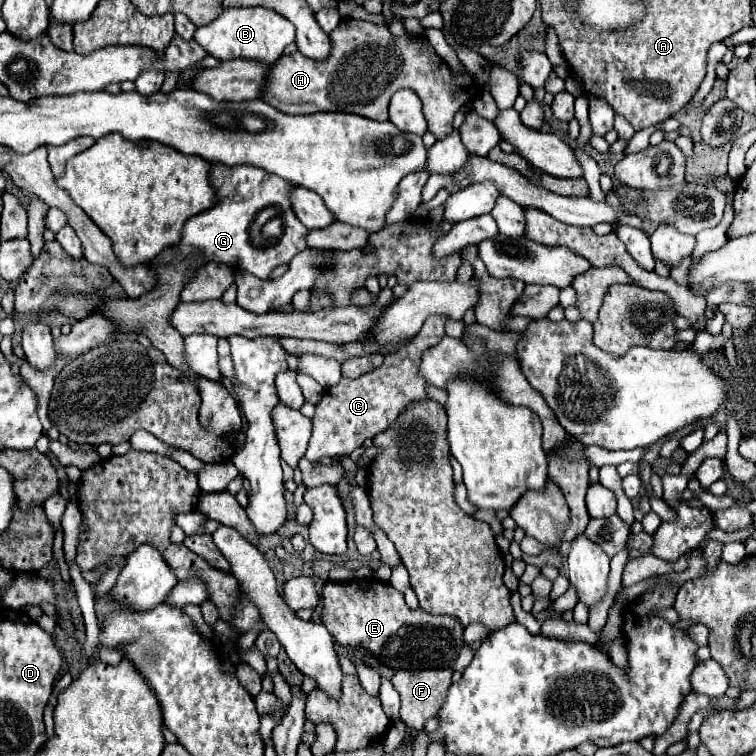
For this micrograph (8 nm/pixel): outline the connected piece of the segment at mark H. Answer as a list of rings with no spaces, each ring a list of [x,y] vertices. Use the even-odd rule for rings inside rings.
[[[343,19],[331,33],[331,43],[331,55],[323,61],[309,59],[299,51],[277,59],[277,63],[273,63],[267,71],[259,99],[289,115],[341,111],[385,121],[391,95],[399,89],[411,89],[423,103],[427,129],[437,139],[443,139],[453,131],[453,115],[481,89],[473,75],[467,71],[455,73],[449,65],[445,65],[433,47],[421,51],[421,37],[407,35],[393,39],[383,23],[375,25],[369,21]]]

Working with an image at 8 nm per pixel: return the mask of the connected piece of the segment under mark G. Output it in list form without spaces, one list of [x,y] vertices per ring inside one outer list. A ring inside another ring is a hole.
[[[221,163],[211,167],[211,185],[213,189],[227,189],[227,195],[219,199],[219,203],[195,217],[189,217],[183,231],[181,231],[181,241],[177,243],[179,255],[201,255],[203,265],[213,261],[213,263],[223,263],[233,269],[243,269],[253,273],[259,279],[269,279],[271,271],[283,263],[289,263],[297,253],[305,249],[305,235],[307,227],[297,221],[293,215],[291,203],[289,203],[289,189],[293,187],[291,183],[281,181],[277,175],[267,173],[259,167],[253,165],[239,165],[239,167],[225,167]],[[265,207],[281,207],[281,217],[283,217],[283,235],[277,239],[275,245],[271,247],[255,247],[249,237],[249,227],[255,219],[255,215],[265,209]]]

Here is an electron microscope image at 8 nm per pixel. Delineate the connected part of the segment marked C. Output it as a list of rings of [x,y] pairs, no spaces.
[[[431,315],[425,319],[419,335],[415,335],[409,343],[399,347],[393,353],[387,353],[381,367],[365,373],[357,379],[341,377],[341,381],[329,387],[323,393],[323,399],[317,403],[317,411],[313,415],[313,435],[309,439],[309,449],[305,457],[309,461],[317,461],[321,457],[349,455],[353,449],[361,447],[365,439],[373,439],[383,433],[411,401],[427,399],[427,379],[421,375],[421,355],[439,343],[445,335],[445,317]]]

